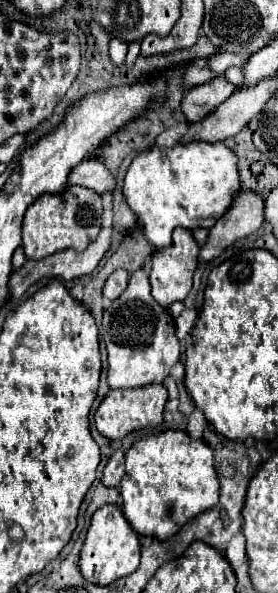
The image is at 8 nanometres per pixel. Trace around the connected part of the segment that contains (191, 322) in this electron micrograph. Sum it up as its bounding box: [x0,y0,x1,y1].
[175,309,197,340]

